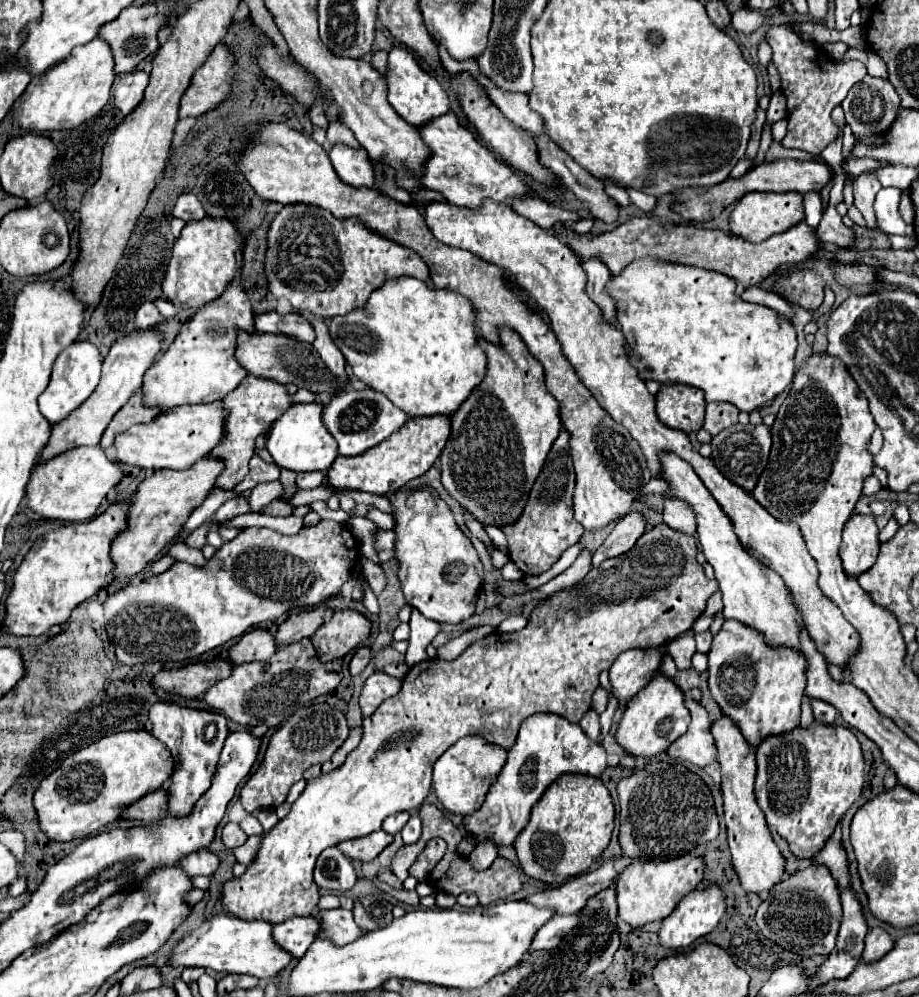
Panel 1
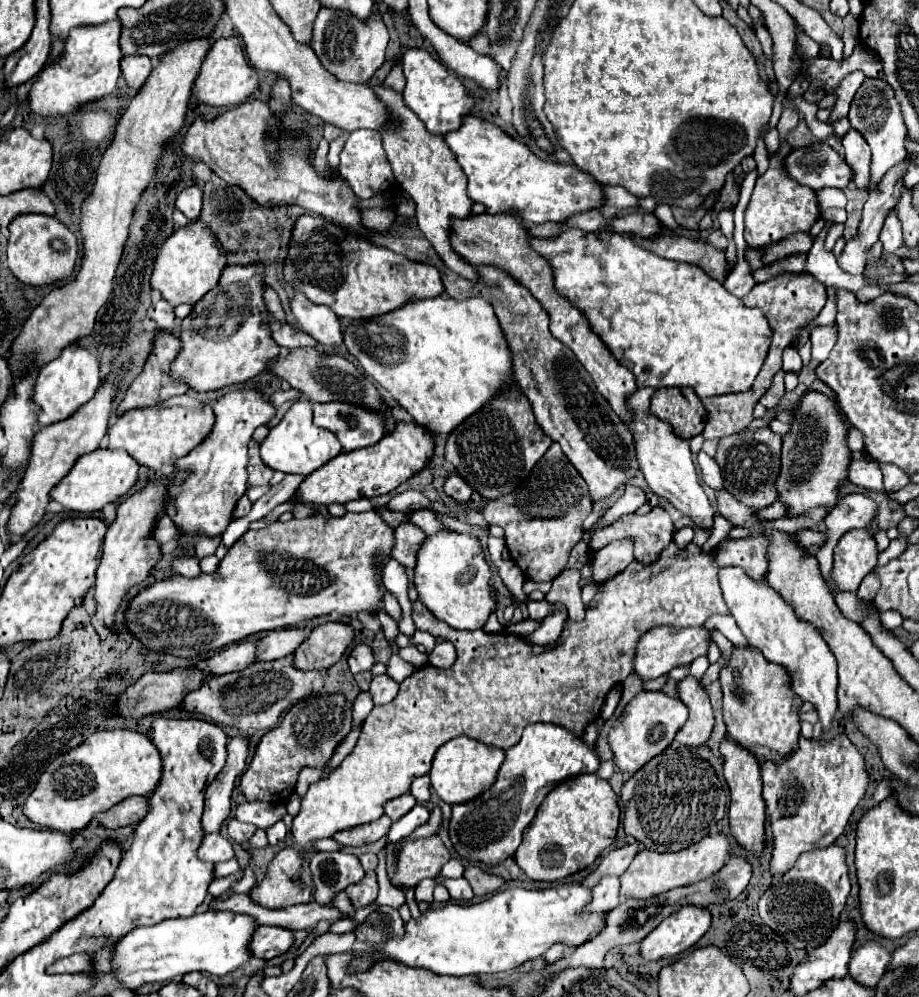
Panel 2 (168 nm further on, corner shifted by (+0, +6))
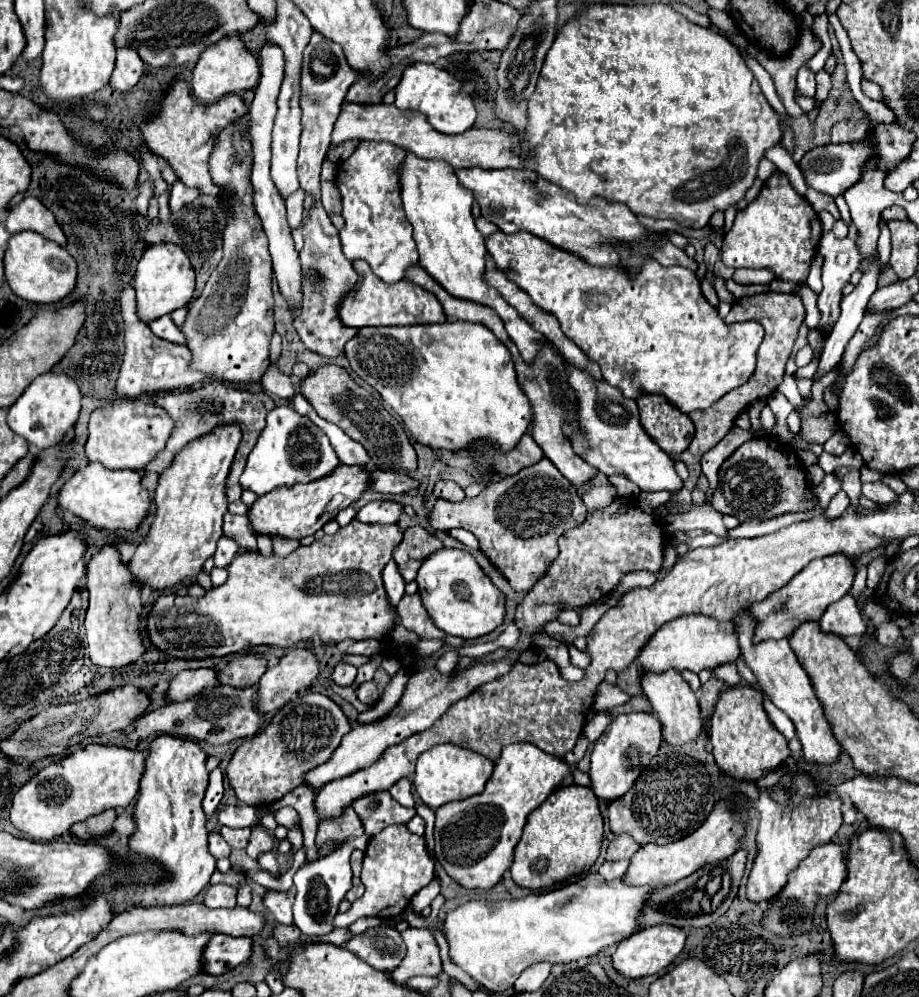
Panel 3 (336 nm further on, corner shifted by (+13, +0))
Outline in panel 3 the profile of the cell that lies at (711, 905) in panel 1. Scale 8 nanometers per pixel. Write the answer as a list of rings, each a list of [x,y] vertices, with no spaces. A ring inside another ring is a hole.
[[[667,923],[643,929],[639,933],[633,933],[629,939],[623,939],[617,945],[617,951],[613,953],[613,967],[629,977],[645,977],[645,975],[655,975],[657,971],[665,969],[667,965],[673,963],[673,959],[683,951],[685,947],[685,939],[687,939],[687,931],[681,927],[669,927]]]

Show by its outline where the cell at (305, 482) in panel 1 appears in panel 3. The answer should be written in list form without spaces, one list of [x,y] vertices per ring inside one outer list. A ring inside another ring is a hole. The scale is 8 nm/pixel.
[[[223,535],[223,537],[217,541],[217,551],[215,551],[215,555],[213,555],[215,565],[217,565],[217,567],[227,567],[227,565],[231,563],[231,559],[237,555],[237,549],[239,549],[237,541],[235,541],[233,537],[229,537],[229,535]]]

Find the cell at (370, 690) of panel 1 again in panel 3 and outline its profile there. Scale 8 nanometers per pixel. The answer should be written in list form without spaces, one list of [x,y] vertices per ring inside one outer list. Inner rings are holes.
[[[375,681],[363,683],[363,685],[357,689],[357,697],[359,697],[359,701],[361,701],[361,703],[373,705],[373,703],[379,699],[379,691],[377,691],[377,685],[375,685]]]

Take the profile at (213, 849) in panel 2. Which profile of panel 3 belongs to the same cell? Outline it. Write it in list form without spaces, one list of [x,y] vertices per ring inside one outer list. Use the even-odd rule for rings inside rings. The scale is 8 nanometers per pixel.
[[[209,833],[209,853],[215,859],[223,859],[223,857],[229,857],[231,847],[221,839],[219,833]]]

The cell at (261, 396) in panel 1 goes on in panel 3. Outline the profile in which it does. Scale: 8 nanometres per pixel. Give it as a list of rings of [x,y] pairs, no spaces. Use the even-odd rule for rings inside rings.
[[[225,423],[215,427],[211,433],[193,439],[187,443],[173,459],[173,463],[159,475],[159,483],[155,489],[155,515],[151,523],[149,535],[137,545],[133,559],[129,561],[129,569],[139,583],[149,583],[153,589],[173,587],[177,583],[195,581],[195,575],[203,567],[205,559],[215,553],[215,543],[223,535],[223,515],[227,513],[229,499],[225,495],[225,481],[237,453],[237,445],[241,441],[241,425]]]

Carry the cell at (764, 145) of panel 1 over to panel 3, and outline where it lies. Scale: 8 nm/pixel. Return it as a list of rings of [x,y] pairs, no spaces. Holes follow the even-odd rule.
[[[715,276],[714,282],[714,288],[720,301],[727,301],[732,304],[734,302],[734,297],[727,290],[725,280],[719,276]]]

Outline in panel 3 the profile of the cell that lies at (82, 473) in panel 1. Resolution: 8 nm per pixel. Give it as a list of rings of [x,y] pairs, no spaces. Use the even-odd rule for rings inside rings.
[[[89,463],[87,467],[75,471],[75,475],[57,491],[55,499],[61,509],[71,511],[87,523],[107,531],[121,531],[125,535],[141,525],[149,509],[149,493],[141,487],[141,477],[137,471],[111,471],[105,469],[101,463]]]

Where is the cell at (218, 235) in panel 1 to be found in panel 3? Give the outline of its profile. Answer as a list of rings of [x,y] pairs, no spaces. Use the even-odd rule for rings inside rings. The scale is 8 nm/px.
[[[159,243],[147,247],[145,255],[141,257],[135,273],[137,291],[137,315],[141,321],[149,323],[153,319],[159,319],[161,315],[169,315],[179,307],[185,307],[193,299],[195,291],[195,275],[193,265],[189,263],[189,257],[181,247],[173,247],[173,243]]]

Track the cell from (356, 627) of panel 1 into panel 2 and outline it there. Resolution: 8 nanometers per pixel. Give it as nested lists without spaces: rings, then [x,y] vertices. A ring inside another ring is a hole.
[[[324,623],[312,629],[308,639],[294,651],[292,665],[300,671],[330,669],[346,651],[354,629],[346,623]]]

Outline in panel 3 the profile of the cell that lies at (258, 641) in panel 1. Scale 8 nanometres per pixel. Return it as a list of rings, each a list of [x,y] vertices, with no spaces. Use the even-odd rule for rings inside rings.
[[[189,669],[189,671],[181,671],[171,681],[169,699],[171,701],[191,699],[193,695],[197,695],[203,689],[209,689],[213,685],[217,685],[217,671],[215,669]]]

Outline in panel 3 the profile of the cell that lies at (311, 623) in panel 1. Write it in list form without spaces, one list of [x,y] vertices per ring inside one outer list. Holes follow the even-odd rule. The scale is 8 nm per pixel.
[[[247,653],[239,659],[233,659],[223,671],[219,671],[219,683],[245,687],[257,683],[259,677],[267,671],[267,659],[261,653]]]

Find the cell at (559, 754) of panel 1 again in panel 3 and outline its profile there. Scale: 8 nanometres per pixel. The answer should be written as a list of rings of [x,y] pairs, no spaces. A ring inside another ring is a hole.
[[[531,743],[503,747],[495,771],[483,793],[439,807],[435,821],[435,857],[459,885],[489,889],[513,863],[513,849],[521,839],[527,815],[555,789],[571,785],[573,773],[565,759],[557,759]]]

